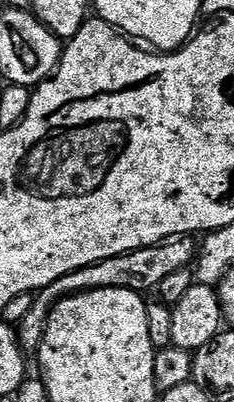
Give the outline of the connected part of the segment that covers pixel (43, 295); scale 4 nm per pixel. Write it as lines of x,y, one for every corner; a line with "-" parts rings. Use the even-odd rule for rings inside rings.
188,235
170,237
149,247
141,247
128,253
113,255
113,259
101,259
97,263
89,263
89,267
77,267
77,271
69,271
69,275
61,275
61,279
49,283
46,289
38,290
33,307
29,307
29,315
25,315
25,319
21,319
17,326
19,345
23,348
24,354
38,354
49,315
55,304
63,297
71,297
74,293
83,293
94,289
128,289
143,295
146,294
146,289
158,290
161,279
173,275
173,271
188,268
196,260
196,257
196,238

